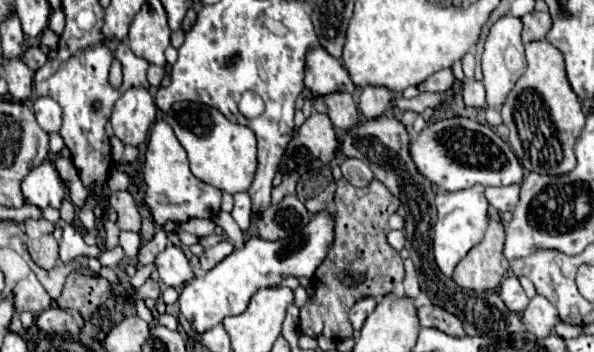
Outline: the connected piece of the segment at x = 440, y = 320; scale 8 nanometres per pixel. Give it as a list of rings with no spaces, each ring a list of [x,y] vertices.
[[[421,293],[415,299],[415,306],[422,326],[438,328],[438,330],[442,330],[442,332],[446,332],[450,336],[466,336],[466,332],[462,328],[462,322],[454,314],[446,312],[444,308],[434,306],[426,293]]]

